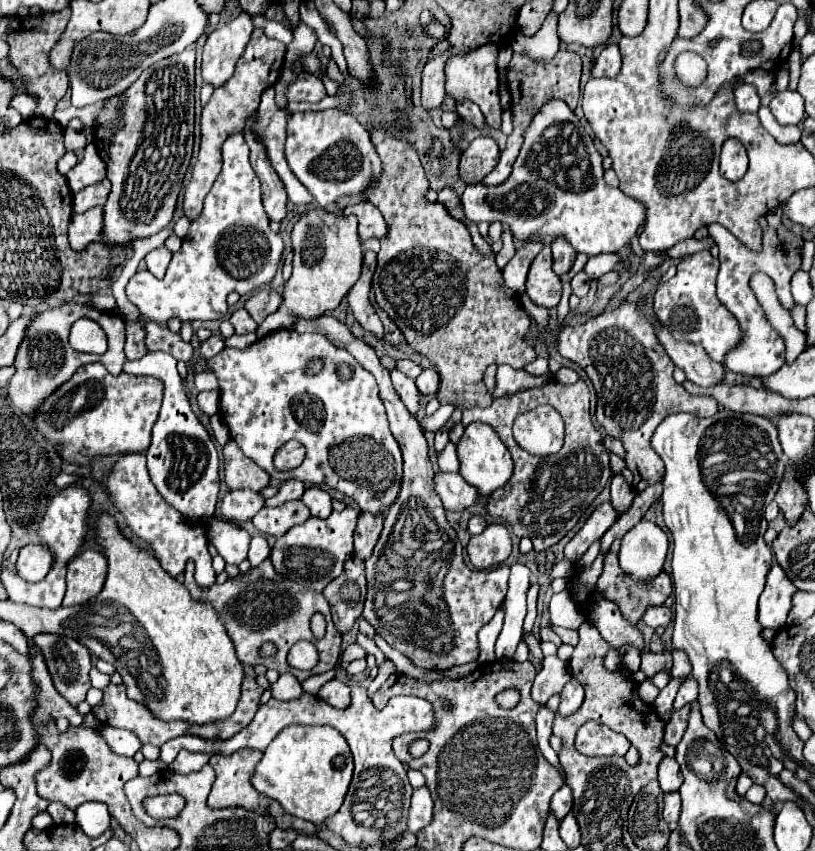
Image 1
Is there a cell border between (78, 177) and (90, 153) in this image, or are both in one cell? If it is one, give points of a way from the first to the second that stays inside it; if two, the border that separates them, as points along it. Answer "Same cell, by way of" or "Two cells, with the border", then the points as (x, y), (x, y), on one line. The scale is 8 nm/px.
Same cell, by way of (87, 166)

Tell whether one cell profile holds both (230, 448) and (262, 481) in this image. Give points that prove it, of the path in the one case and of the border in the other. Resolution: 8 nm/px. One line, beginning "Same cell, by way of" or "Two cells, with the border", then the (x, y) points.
Same cell, by way of (246, 468)

